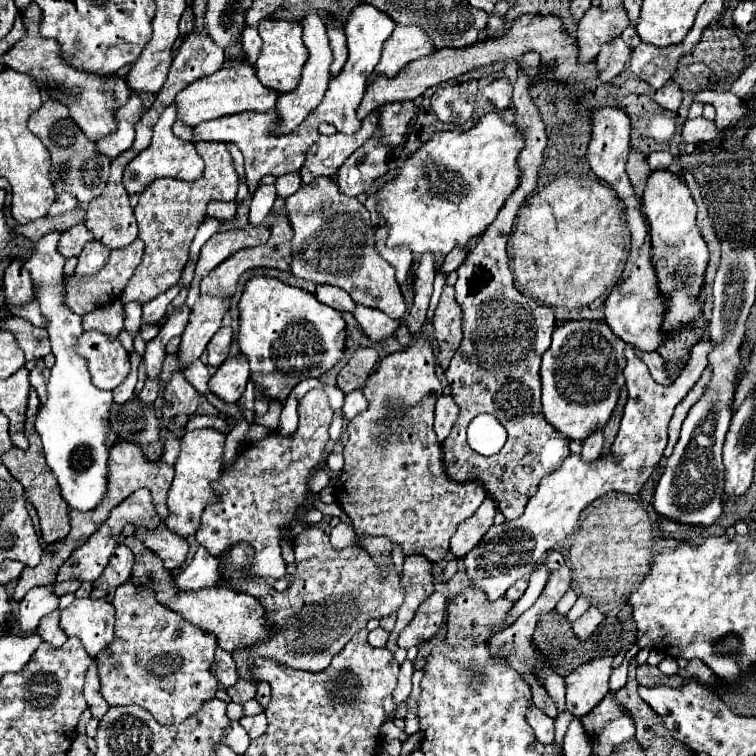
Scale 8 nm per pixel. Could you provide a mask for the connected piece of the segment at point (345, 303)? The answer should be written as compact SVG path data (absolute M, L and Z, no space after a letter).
M316 285L316 299L332 309L338 311L346 311L346 313L354 313L356 303L352 301L352 297L340 289L340 287L332 287L332 285Z

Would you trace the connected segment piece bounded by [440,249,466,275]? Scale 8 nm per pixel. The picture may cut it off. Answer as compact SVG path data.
M454 249L452 253L448 253L448 255L446 255L446 259L444 259L444 263L442 263L440 271L442 271L444 275L448 275L448 273L456 271L456 269L460 267L460 263L464 261L464 257L466 257L464 249Z

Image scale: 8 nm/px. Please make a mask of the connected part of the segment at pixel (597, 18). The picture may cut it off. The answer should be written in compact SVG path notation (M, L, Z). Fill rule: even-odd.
M590 7L580 19L580 25L576 31L576 39L580 47L580 63L594 61L600 47L606 41L620 37L622 31L630 25L632 25L630 17L622 7L614 7L612 11Z

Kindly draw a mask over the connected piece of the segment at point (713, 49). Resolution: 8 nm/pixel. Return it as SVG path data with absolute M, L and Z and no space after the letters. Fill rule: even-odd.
M706 27L702 33L702 39L696 43L696 47L692 47L692 51L684 57L680 57L678 67L672 75L672 79L682 87L682 91L690 91L696 93L700 89L724 89L728 91L732 87L732 81L736 81L744 67L744 59L746 59L746 51L740 43L740 39L736 37L734 29L728 27Z

